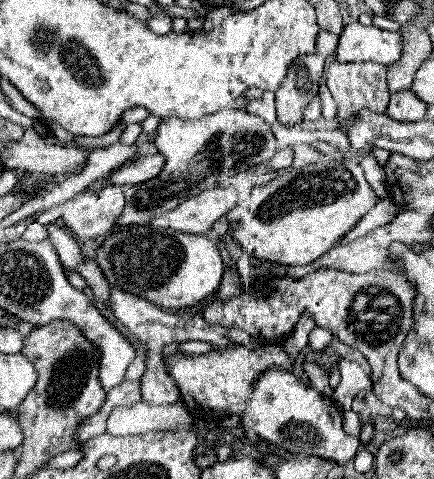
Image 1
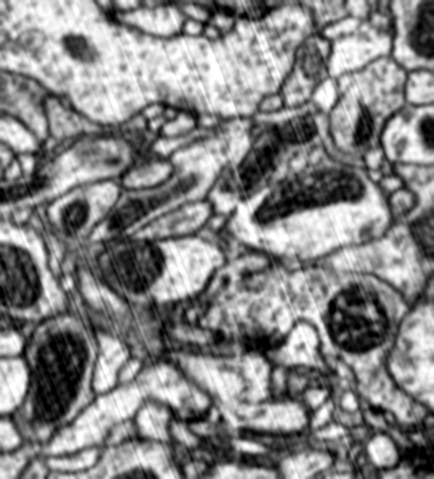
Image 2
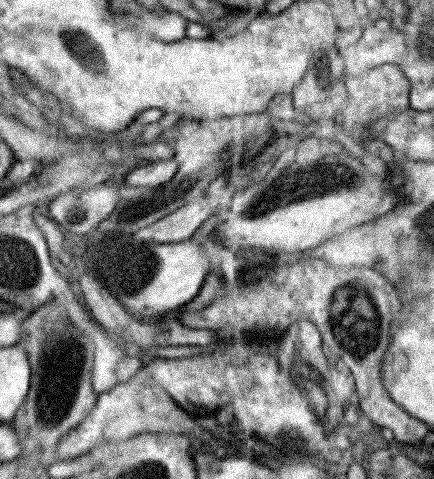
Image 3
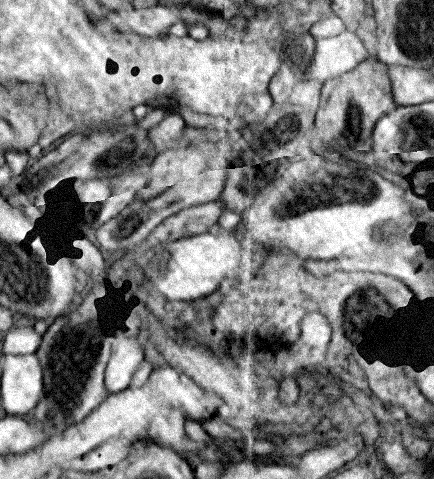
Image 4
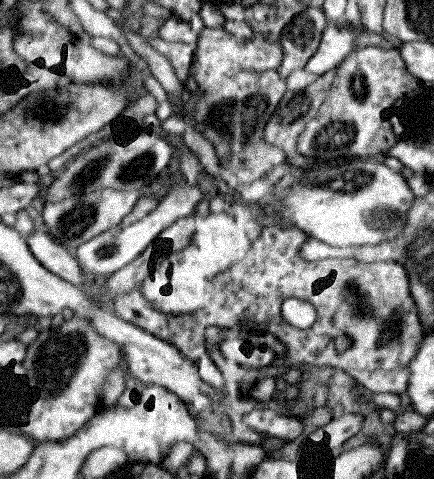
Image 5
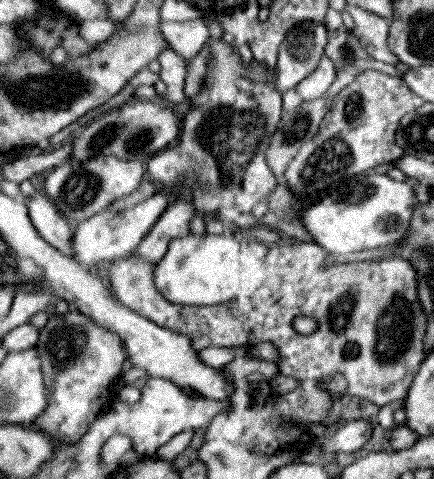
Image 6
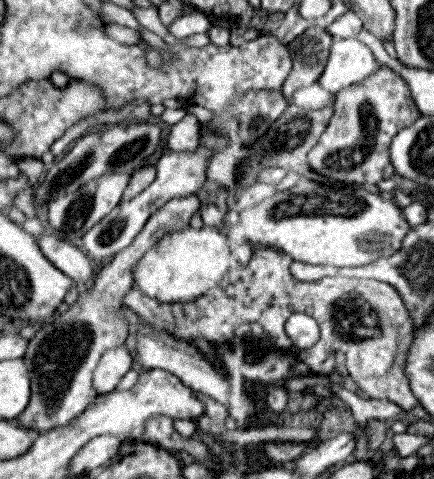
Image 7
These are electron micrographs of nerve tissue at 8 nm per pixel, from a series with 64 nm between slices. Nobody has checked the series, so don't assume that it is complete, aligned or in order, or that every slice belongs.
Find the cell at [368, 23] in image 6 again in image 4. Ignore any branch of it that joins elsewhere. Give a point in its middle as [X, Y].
[348, 4]

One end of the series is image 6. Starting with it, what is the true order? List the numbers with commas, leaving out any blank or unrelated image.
6, 5, 7, 4, 2, 3, 1

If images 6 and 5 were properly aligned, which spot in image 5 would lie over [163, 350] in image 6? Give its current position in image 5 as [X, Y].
[159, 358]

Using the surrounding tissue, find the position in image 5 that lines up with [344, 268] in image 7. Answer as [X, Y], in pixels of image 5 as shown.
[346, 249]

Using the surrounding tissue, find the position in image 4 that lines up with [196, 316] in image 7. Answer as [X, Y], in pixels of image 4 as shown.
[206, 313]

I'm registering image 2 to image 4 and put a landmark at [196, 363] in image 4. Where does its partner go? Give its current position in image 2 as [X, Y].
[184, 364]

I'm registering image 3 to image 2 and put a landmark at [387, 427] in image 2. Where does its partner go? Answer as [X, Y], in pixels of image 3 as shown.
[386, 444]

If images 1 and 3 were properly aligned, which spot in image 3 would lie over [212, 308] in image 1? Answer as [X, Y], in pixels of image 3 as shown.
[191, 314]

